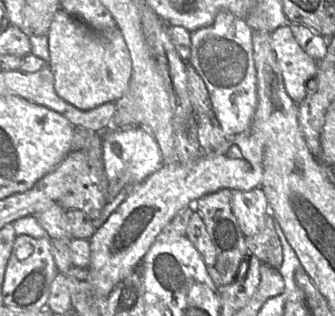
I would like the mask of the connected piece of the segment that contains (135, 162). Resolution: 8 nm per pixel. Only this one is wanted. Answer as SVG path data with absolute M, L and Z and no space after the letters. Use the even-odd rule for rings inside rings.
M140 126L106 129L106 133L103 136L103 160L108 180L124 181L125 189L128 190L133 185L142 183L164 164L156 139L148 129ZM116 146L120 147L120 154L116 153Z

